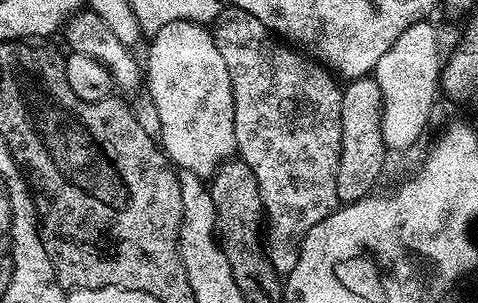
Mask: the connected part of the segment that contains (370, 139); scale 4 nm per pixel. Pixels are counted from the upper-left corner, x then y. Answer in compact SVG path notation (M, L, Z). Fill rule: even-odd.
M374 77L351 80L342 90L342 153L338 165L338 197L341 204L353 203L377 190L376 182L384 171L384 162L390 158L382 137L382 89Z

